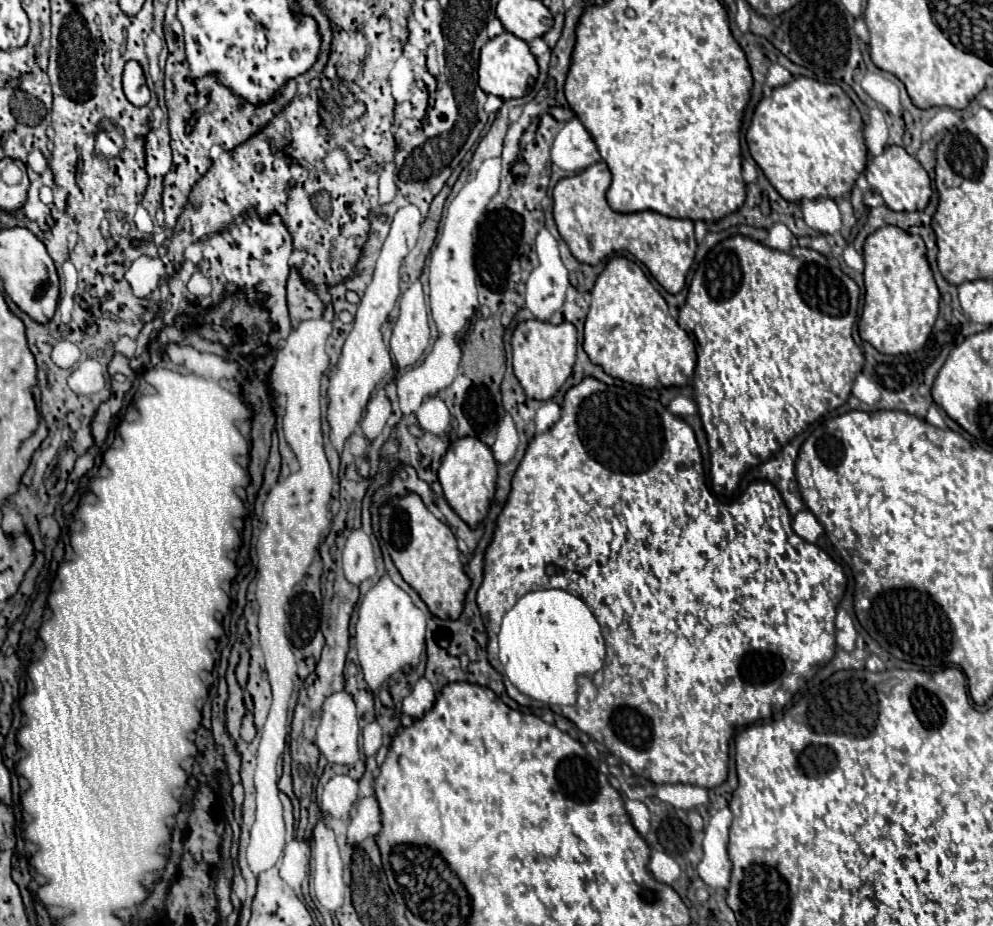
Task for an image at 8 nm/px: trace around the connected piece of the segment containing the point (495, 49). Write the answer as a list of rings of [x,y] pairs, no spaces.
[[[503,32],[501,36],[491,38],[483,48],[481,48],[481,58],[479,58],[479,86],[485,94],[499,96],[503,100],[511,98],[523,98],[535,84],[539,76],[539,66],[535,56],[529,50],[529,44],[511,32]]]

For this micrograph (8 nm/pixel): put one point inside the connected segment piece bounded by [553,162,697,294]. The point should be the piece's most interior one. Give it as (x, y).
(593, 232)

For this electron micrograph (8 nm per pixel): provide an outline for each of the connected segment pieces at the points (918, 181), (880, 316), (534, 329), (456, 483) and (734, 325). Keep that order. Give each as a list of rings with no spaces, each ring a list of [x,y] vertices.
[[[887,146],[885,152],[871,160],[867,168],[869,184],[881,194],[885,204],[895,212],[915,212],[923,210],[931,200],[931,180],[925,168],[909,156],[901,146]]]
[[[883,226],[865,240],[865,306],[859,320],[859,336],[877,352],[895,356],[917,352],[927,344],[941,296],[925,252],[921,236],[907,234],[897,226]]]
[[[527,320],[517,326],[513,338],[513,372],[525,394],[535,400],[549,400],[569,378],[577,358],[577,328],[571,322],[553,326],[541,320]]]
[[[457,438],[455,442],[451,442],[447,454],[441,460],[439,482],[449,506],[469,528],[477,528],[487,518],[489,504],[495,494],[497,462],[493,458],[493,452],[477,438]]]
[[[733,236],[709,250],[695,270],[687,302],[679,310],[679,326],[695,340],[697,348],[693,390],[709,440],[717,498],[729,498],[749,468],[767,462],[809,424],[847,402],[855,376],[865,364],[863,350],[851,338],[857,304],[859,286],[843,274],[841,290],[839,262],[811,248],[795,246],[793,252],[779,252],[751,238]]]

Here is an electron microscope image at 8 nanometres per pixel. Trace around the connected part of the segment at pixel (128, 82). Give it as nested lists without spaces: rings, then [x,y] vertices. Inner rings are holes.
[[[129,60],[123,68],[123,92],[127,100],[135,106],[145,106],[149,102],[149,88],[145,84],[145,74],[139,62]]]

